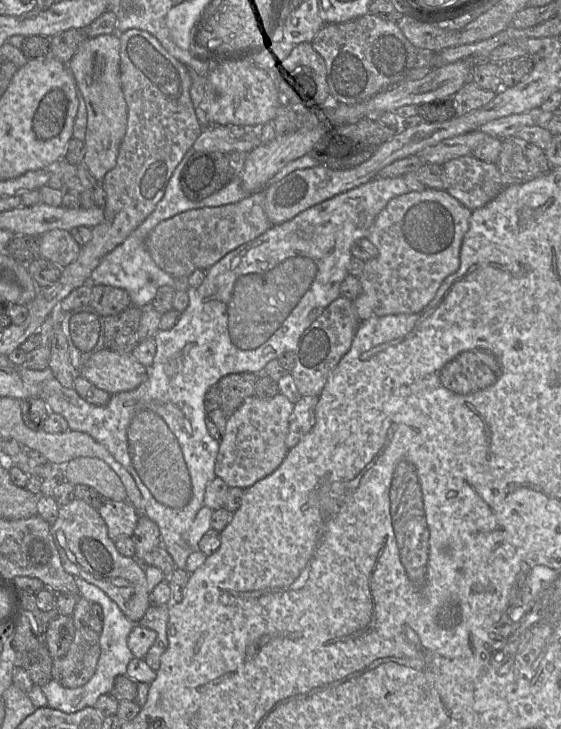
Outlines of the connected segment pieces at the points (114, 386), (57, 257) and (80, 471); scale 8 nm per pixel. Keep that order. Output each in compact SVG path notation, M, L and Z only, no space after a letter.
M105 347L91 356L80 374L110 395L133 390L147 378L146 368L132 354Z
M53 229L40 236L39 257L66 267L75 261L81 248L69 231Z
M79 457L64 465L66 481L74 486L82 484L95 489L105 499L126 501L125 487L115 471L103 460Z

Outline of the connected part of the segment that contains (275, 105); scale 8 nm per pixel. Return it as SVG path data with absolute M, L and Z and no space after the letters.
M250 60L229 61L212 67L205 76L201 104L211 125L238 125L258 129L271 122L279 108L279 95L269 74Z

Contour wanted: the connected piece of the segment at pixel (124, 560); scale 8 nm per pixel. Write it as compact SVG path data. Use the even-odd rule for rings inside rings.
M75 498L59 507L57 520L51 525L51 534L64 570L100 588L131 622L139 624L150 606L145 567L134 557L118 552L98 511Z

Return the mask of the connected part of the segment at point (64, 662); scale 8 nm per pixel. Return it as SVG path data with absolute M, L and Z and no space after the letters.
M88 626L77 628L68 652L53 659L52 679L67 688L83 686L94 675L99 656L100 634Z

